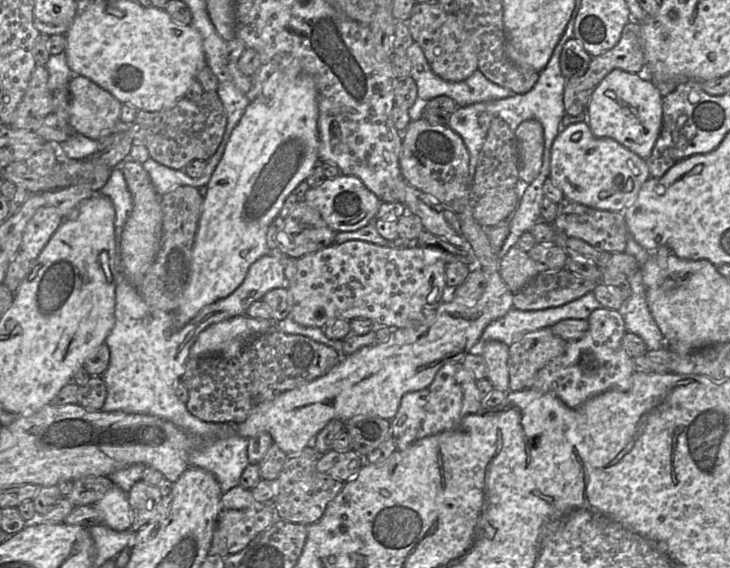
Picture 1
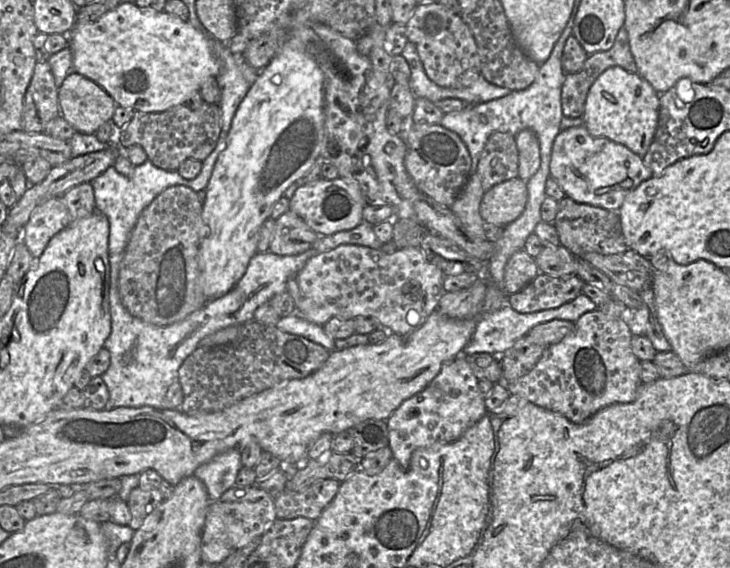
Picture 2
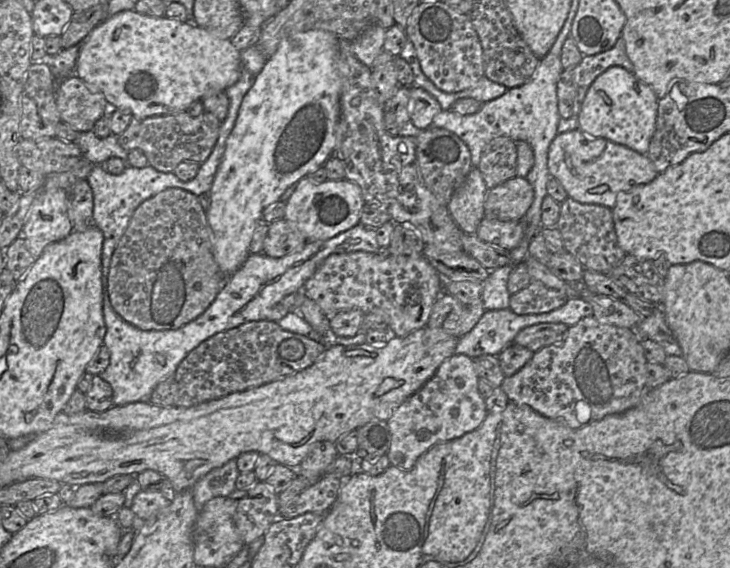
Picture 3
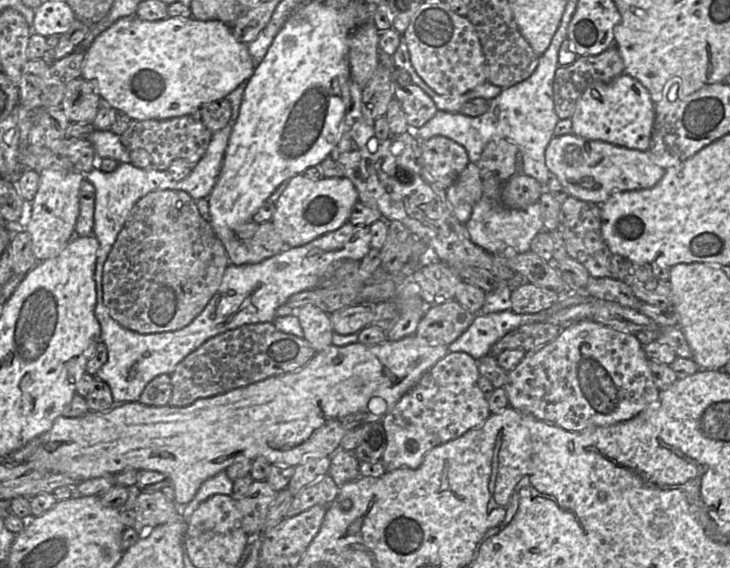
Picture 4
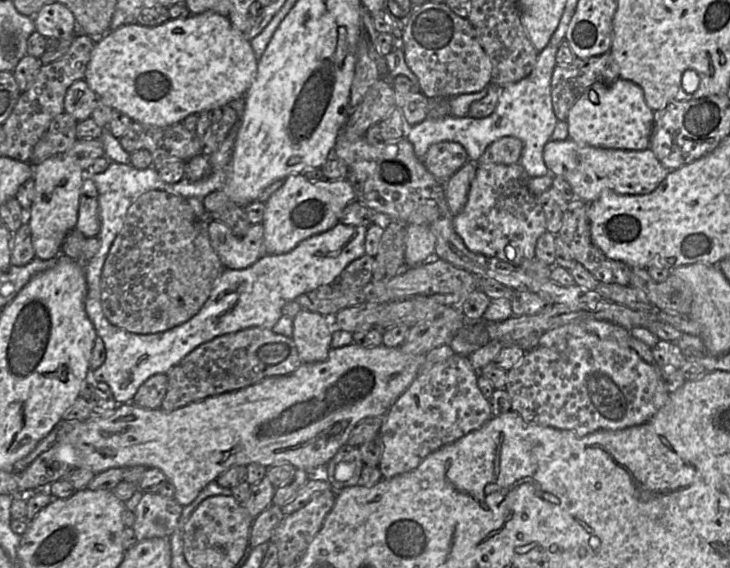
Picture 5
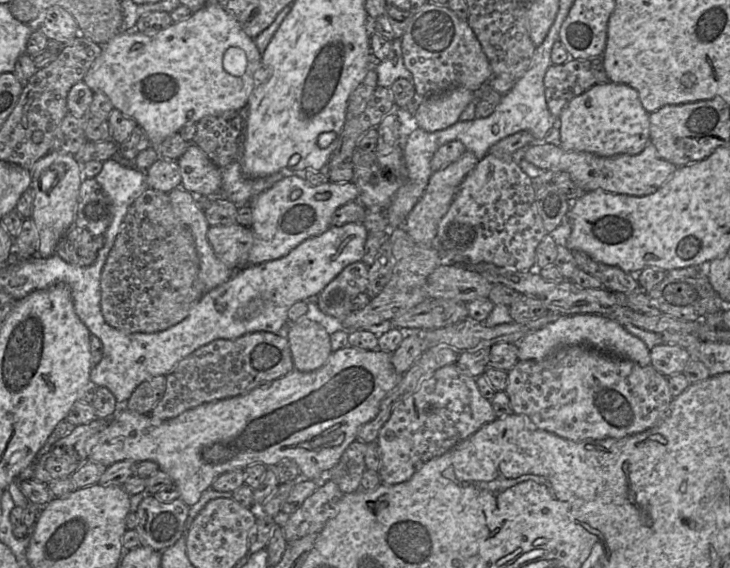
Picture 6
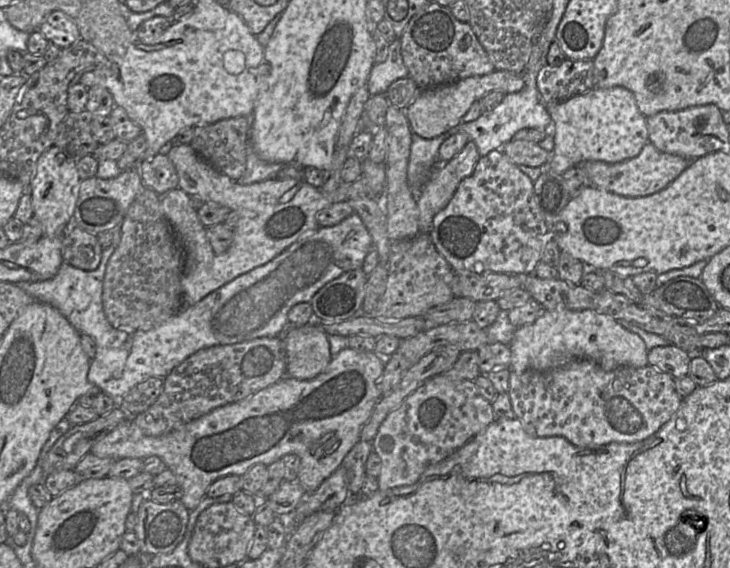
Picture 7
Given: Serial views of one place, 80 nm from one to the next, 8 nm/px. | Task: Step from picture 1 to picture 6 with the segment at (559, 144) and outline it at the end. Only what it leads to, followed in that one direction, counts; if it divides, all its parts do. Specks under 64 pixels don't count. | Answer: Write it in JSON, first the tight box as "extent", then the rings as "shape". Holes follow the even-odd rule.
{"extent":[512,142,678,196],"shape":[[[650,142],[639,154],[619,154],[611,157],[583,151],[565,151],[560,146],[543,143],[518,149],[513,154],[512,159],[517,163],[524,159],[542,170],[568,172],[585,192],[603,189],[611,193],[632,196],[647,196],[656,192],[678,168],[673,163],[663,159],[658,154],[656,147]]]}

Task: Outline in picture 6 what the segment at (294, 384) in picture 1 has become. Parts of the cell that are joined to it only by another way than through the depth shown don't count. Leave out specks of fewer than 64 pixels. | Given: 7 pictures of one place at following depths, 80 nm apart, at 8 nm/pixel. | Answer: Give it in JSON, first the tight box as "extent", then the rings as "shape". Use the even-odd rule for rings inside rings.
{"extent":[149,331,294,421],"shape":[[[266,331],[239,338],[217,339],[184,358],[166,375],[163,397],[149,413],[154,421],[166,421],[203,403],[245,394],[294,370],[287,338]]]}

